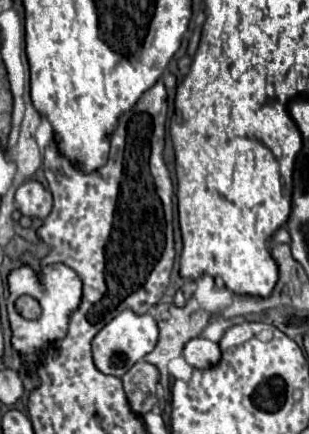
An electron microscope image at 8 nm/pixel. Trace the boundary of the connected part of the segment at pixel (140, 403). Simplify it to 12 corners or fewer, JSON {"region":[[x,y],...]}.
{"region":[[137,361],[123,377],[129,407],[145,415],[157,405],[159,371]]}

